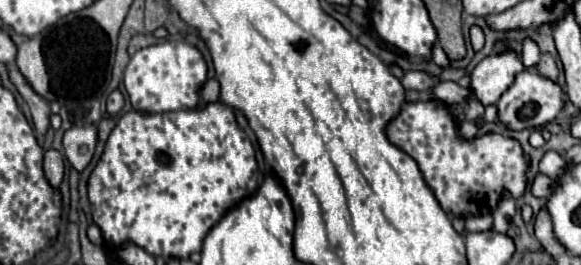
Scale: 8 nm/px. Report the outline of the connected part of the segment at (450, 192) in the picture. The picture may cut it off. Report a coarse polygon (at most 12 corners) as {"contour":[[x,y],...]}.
{"contour":[[405,103],[387,127],[439,205],[491,213],[525,191],[521,145],[463,141],[445,105]]}

